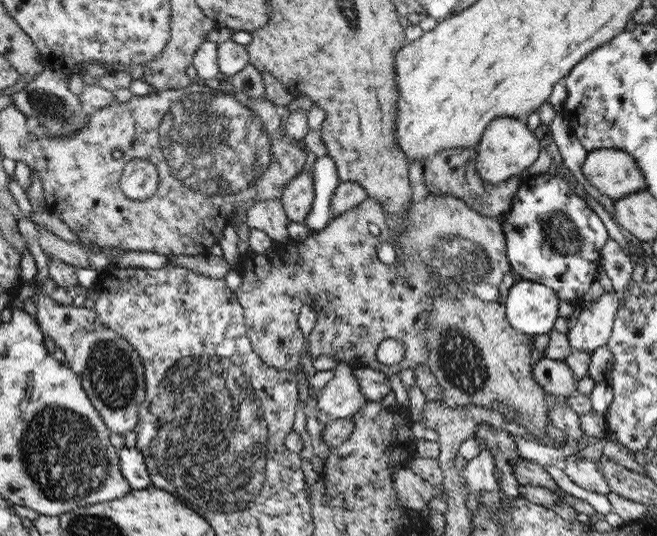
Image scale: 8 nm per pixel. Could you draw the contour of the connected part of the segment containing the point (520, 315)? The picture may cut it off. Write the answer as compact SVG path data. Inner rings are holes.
M522 280L514 283L503 303L509 324L531 337L550 334L558 317L561 300L556 292L536 282Z

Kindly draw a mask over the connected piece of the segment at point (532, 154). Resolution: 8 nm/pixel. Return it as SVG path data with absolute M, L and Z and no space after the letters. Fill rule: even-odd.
M498 117L488 124L476 146L476 170L484 181L498 185L530 168L540 154L540 148L540 133L532 131L524 120Z

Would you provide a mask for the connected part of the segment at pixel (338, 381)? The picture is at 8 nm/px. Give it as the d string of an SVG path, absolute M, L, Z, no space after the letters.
M339 364L334 370L334 377L316 397L319 410L328 414L331 421L354 416L369 402L354 377L354 366Z

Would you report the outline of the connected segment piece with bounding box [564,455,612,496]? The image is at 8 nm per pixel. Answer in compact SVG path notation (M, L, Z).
M570 455L566 457L564 464L566 476L584 490L606 496L612 491L608 486L608 482L606 482L606 478L604 478L604 474L592 461L583 459L578 455Z

